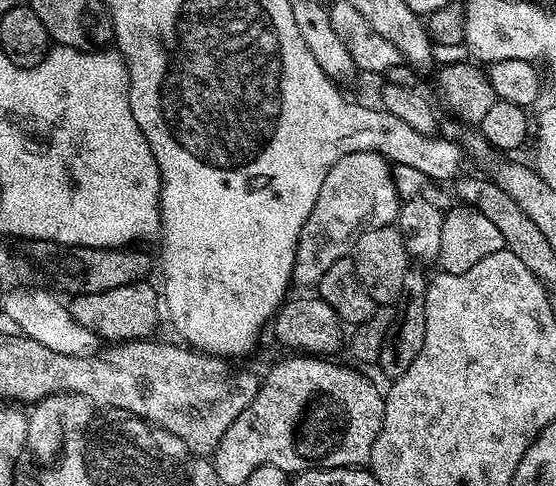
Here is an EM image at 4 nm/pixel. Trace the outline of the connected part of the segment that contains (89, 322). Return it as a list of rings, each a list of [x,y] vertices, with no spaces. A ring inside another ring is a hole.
[[[141,281],[130,285],[118,285],[118,289],[106,289],[106,293],[80,293],[76,300],[68,303],[68,312],[82,325],[82,329],[90,329],[101,341],[112,345],[121,345],[133,341],[144,341],[162,319],[162,299],[151,287],[151,282]]]

